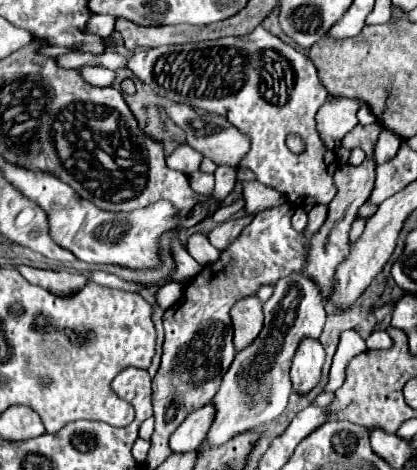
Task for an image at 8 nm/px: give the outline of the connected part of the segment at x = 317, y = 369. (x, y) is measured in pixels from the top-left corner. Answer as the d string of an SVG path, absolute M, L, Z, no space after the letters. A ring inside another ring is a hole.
M301 340L291 362L291 382L297 392L305 394L319 382L323 360L325 350L319 340Z

